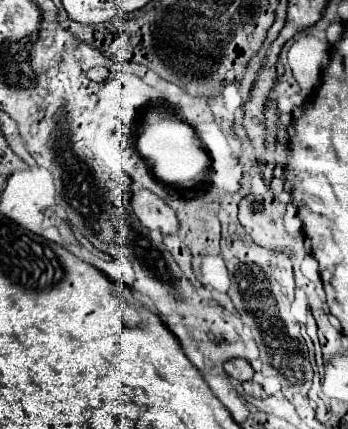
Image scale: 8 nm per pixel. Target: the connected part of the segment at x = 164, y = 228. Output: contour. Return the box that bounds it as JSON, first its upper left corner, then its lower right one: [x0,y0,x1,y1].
[132,189,178,235]

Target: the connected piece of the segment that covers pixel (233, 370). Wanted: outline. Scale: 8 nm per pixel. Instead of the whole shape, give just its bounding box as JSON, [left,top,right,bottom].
[224,359,256,384]

